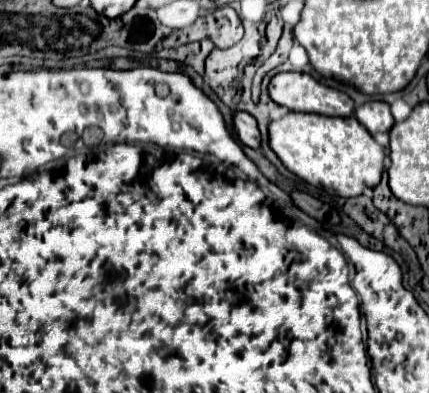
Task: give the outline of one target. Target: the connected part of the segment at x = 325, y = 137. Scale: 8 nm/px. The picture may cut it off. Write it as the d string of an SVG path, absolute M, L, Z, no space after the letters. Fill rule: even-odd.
M290 111L270 123L270 147L284 167L306 183L328 191L330 195L356 197L366 187L380 183L386 151L356 121L356 117L326 117L316 113Z

